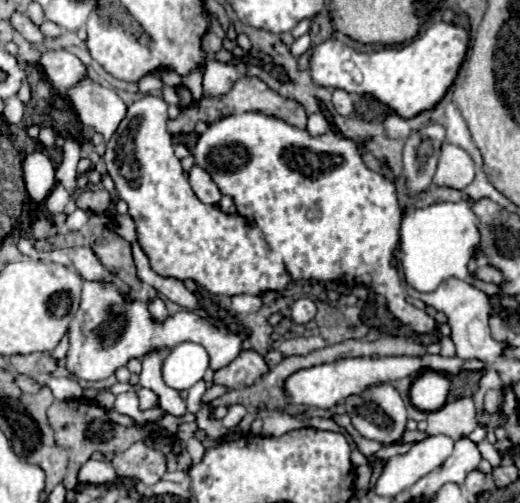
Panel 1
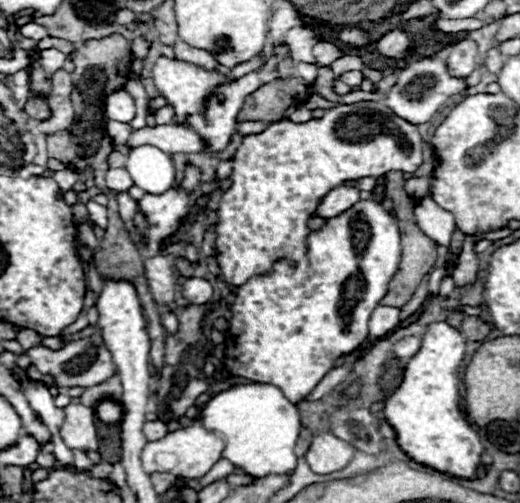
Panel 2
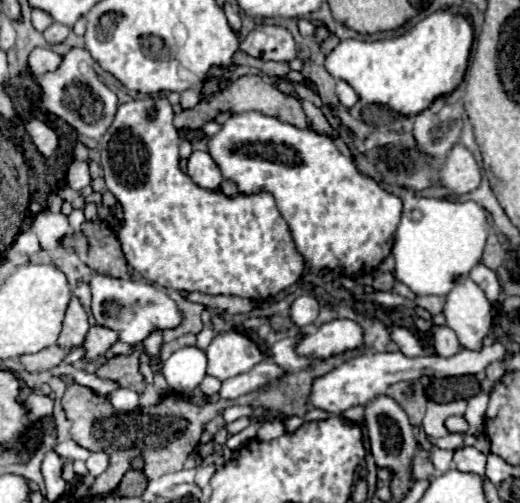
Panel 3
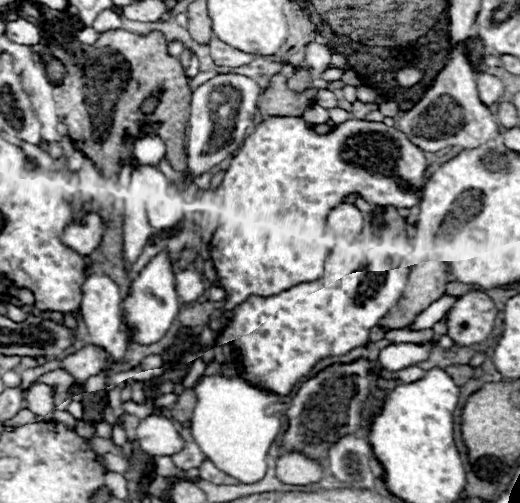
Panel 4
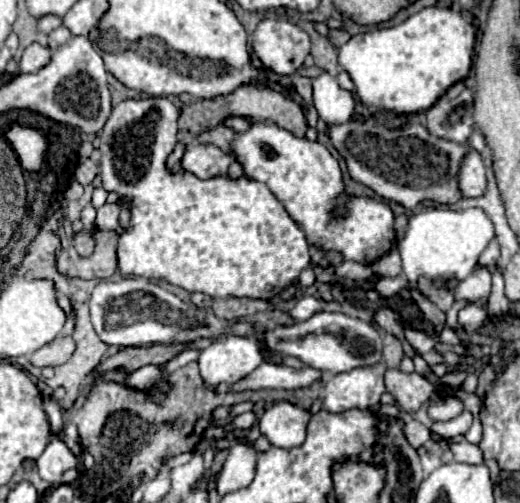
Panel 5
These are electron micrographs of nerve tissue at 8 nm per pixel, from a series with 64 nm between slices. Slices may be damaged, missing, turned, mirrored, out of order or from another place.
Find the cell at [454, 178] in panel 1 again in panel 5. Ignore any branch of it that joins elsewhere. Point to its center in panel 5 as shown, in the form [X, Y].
[472, 183]

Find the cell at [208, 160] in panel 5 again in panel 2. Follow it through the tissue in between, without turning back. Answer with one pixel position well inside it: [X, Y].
[337, 200]

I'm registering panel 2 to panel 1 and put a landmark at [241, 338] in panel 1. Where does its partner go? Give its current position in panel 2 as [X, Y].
[175, 226]

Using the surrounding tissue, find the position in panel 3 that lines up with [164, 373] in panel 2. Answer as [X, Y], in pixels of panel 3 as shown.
[388, 338]

